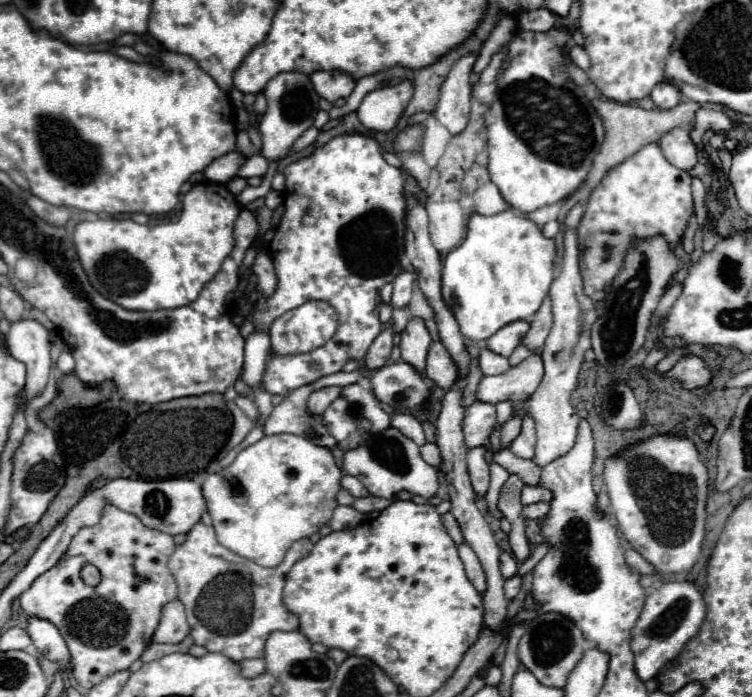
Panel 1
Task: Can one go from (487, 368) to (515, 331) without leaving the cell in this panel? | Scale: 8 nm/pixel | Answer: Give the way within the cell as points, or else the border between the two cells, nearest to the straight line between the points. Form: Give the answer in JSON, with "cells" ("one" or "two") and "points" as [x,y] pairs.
{"cells":"two","points":[[483,346],[485,348],[488,348],[490,351],[497,353],[498,355],[502,355],[502,357],[509,358]]}

